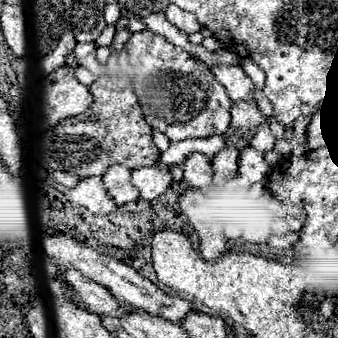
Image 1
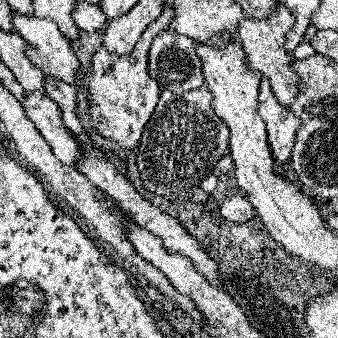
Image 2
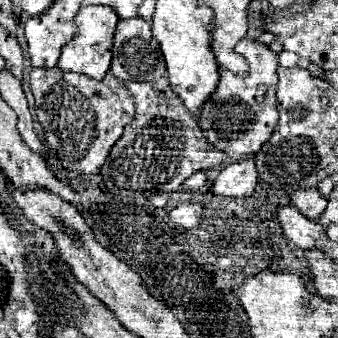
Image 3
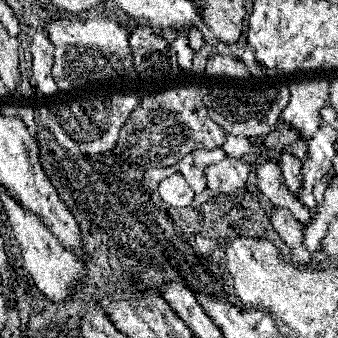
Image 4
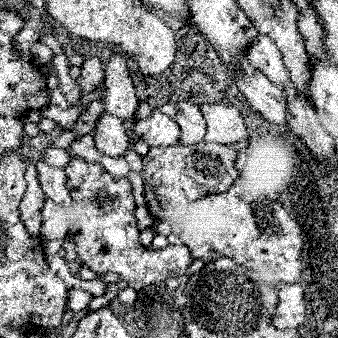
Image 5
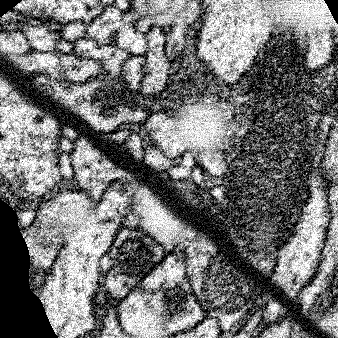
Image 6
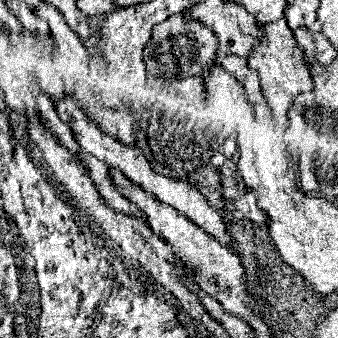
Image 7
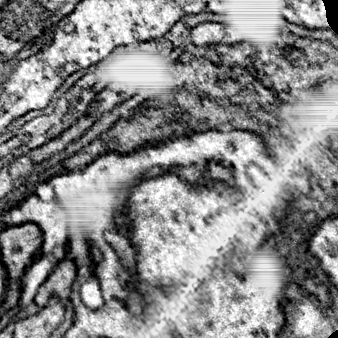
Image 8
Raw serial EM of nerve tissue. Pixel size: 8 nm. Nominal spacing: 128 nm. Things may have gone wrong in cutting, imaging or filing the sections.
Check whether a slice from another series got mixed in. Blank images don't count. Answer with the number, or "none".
8

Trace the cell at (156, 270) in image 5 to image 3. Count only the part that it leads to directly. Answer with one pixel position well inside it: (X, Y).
(240, 116)

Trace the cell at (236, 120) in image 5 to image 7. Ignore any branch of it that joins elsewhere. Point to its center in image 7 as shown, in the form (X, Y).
(246, 204)

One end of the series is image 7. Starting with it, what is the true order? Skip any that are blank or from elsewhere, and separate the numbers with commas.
7, 2, 3, 6, 4, 1, 5

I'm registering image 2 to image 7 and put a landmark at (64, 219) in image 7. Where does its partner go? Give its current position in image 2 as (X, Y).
(70, 240)

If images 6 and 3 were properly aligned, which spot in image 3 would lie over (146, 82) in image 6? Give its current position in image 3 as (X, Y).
(279, 203)

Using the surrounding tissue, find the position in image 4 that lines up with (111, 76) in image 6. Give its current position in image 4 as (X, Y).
(318, 157)

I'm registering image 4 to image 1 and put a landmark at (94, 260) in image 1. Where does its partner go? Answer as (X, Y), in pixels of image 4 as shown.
(158, 260)

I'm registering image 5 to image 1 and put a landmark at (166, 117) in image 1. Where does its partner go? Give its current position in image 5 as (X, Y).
(118, 183)

